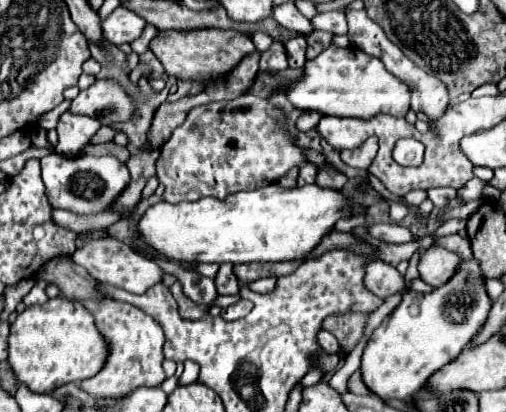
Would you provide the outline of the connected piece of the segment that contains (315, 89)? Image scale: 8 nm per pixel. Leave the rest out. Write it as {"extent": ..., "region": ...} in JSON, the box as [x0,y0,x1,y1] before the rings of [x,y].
{"extent":[287,46,411,120],"region":[[[349,46],[325,48],[315,60],[305,64],[305,76],[291,84],[287,96],[295,108],[317,110],[325,116],[351,116],[369,120],[375,114],[391,114],[403,118],[411,108],[411,88],[385,70],[383,62],[363,50]]]}

